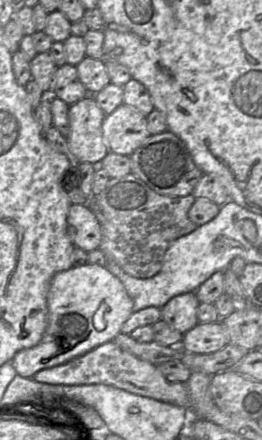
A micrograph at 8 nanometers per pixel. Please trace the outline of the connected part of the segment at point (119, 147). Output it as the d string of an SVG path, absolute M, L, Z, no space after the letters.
M124 103L105 116L102 132L109 152L126 156L130 156L150 135L146 115Z

